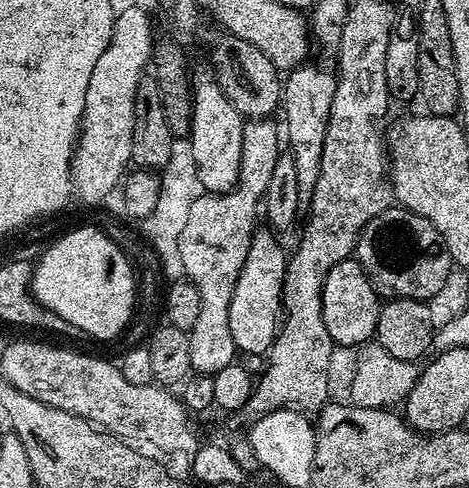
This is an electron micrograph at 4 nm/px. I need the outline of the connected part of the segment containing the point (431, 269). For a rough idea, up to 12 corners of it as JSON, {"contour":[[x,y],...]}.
{"contour":[[398,205],[355,246],[384,300],[431,301],[453,270],[433,221]]}

